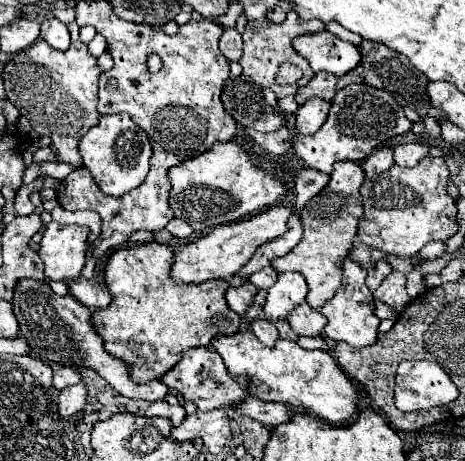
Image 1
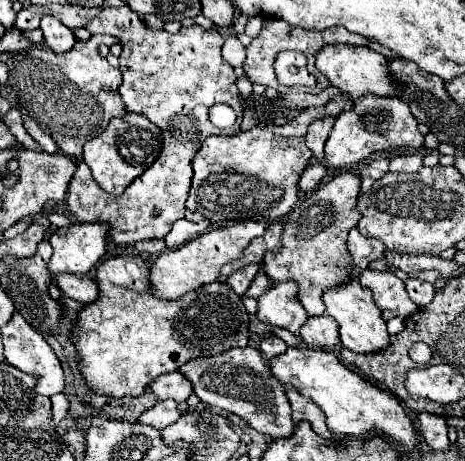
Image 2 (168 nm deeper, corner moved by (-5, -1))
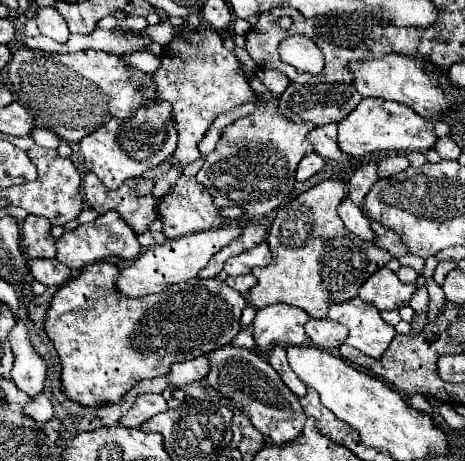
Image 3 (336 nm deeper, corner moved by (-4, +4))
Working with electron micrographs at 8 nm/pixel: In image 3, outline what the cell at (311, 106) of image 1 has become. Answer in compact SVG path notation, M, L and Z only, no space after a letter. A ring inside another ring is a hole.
M328 123L328 125L314 127L308 133L308 141L314 145L314 151L320 157L334 159L338 163L348 163L350 161L350 157L346 153L342 153L338 149L338 145L336 145L336 123Z

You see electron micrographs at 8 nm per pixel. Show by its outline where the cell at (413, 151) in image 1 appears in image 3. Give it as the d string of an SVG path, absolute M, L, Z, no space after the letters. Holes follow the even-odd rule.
M390 155L378 161L378 175L380 177L392 177L404 169L408 169L408 159L404 155Z

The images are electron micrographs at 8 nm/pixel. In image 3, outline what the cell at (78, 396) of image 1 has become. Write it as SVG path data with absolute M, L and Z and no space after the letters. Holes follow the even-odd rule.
M40 393L38 397L32 399L32 403L26 405L24 413L28 413L38 423L46 423L46 421L50 421L54 417L54 405L52 405L52 401L46 395Z

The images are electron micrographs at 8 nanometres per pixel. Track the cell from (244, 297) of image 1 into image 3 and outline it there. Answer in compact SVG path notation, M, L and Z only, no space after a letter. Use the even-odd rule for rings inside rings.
M262 241L260 245L256 245L256 247L240 253L240 255L228 259L228 261L224 263L224 271L226 271L228 275L236 277L236 275L246 275L246 273L250 273L254 267L258 267L258 265L268 265L268 263L270 263L270 251L268 251L266 241Z

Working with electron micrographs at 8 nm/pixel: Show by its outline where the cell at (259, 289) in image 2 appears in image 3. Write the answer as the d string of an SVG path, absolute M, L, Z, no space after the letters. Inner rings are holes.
M248 273L248 275L242 275L242 277L228 277L226 283L228 283L232 289L236 289L238 293L248 295L248 291L256 285L256 277L254 277L252 273Z

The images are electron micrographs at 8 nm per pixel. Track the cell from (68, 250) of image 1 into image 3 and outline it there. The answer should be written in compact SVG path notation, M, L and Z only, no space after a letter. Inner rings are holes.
M116 211L98 215L94 221L86 225L78 225L76 229L70 229L60 239L56 239L56 259L70 269L82 269L88 263L94 263L112 255L118 255L122 259L136 259L140 251L142 249L136 241L134 231L126 225L126 221Z

